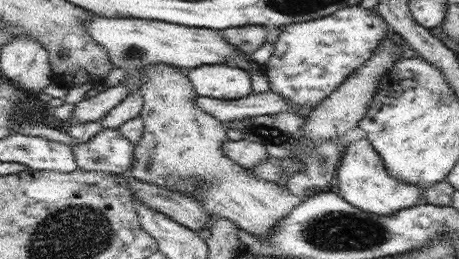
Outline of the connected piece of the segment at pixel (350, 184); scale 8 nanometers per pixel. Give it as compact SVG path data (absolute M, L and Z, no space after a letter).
M360 139L344 145L344 155L340 159L340 165L334 177L338 179L338 195L346 203L374 215L392 215L396 211L422 203L424 189L420 185L410 185L410 183L404 185L400 179L390 177L380 155L374 151L368 139Z

